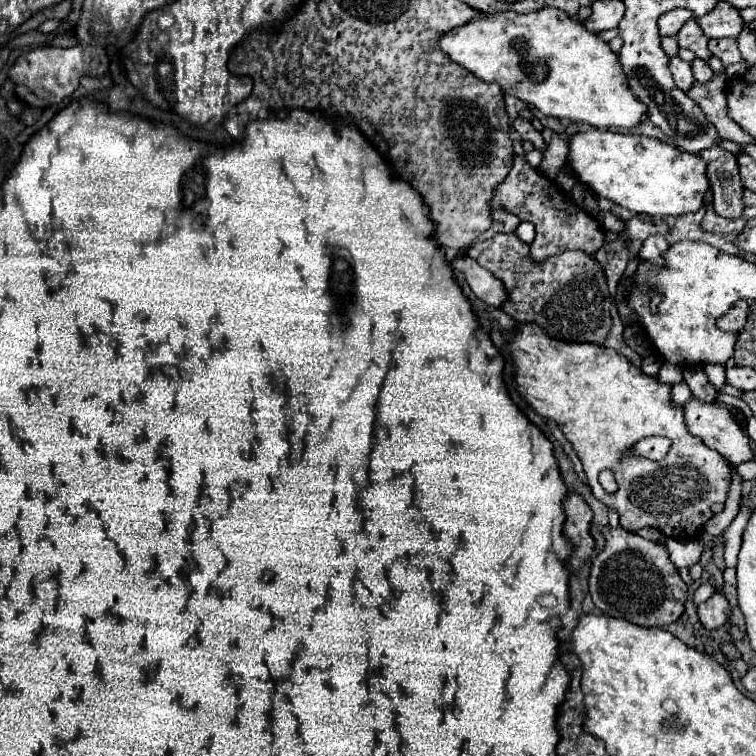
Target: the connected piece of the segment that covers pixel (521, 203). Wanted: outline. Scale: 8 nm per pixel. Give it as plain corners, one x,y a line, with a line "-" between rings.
515,155
513,169
507,181
503,181
501,187
497,187
491,207
493,209
505,207
519,219
535,225
535,239
529,245
531,247
529,255
535,263
541,263
557,253
563,253
565,249
585,249
585,253
597,253
601,241
605,239
601,223
593,219
587,211
577,207
565,193
561,193
561,189
555,183
539,175
539,171
533,169
523,155

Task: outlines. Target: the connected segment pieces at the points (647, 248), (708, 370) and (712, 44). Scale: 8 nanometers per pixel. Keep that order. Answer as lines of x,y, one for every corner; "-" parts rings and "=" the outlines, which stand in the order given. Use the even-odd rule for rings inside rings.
649,235
649,237
643,241
643,247
641,247
641,251
639,251
639,257
657,263
657,261
661,259
661,255
665,253
667,247
669,247
669,243
665,241
663,235
=
707,365
707,367
705,367
705,375
707,375
709,383
711,383
717,391
721,391
721,387
725,385
725,367
721,367
721,365
=
725,37
725,39
709,39
709,51
711,51
713,57
719,57
723,61
723,65
743,61
735,39
729,39
729,37

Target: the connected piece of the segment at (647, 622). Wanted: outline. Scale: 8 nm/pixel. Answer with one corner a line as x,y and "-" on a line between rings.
607,529
605,539
607,545
593,559
589,573
589,591
595,607
641,627
665,627
677,621
687,601
687,585
671,563
667,547
625,529

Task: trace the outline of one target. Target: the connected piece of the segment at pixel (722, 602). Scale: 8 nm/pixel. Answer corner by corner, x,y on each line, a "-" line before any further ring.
715,591
713,597
709,597
705,603
701,603
697,609
699,609
701,623
707,629
721,627
729,619
729,615
731,615
731,607
729,607
727,599
719,591

